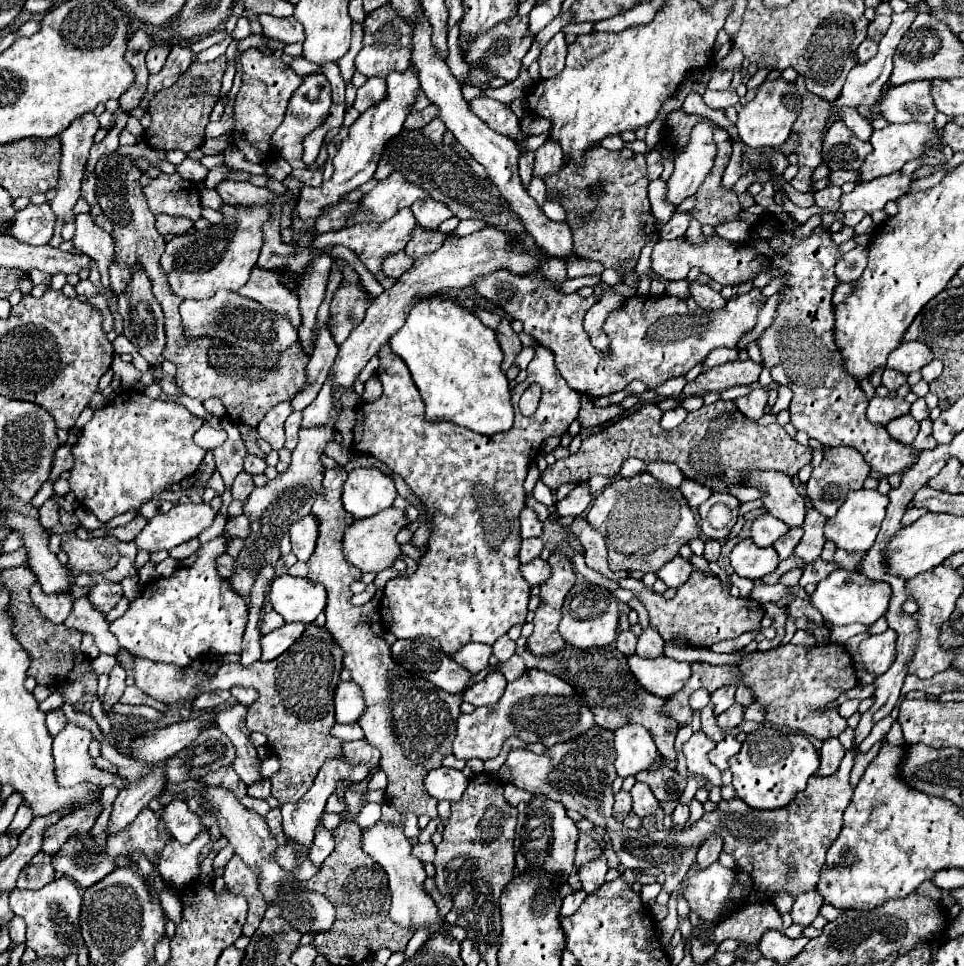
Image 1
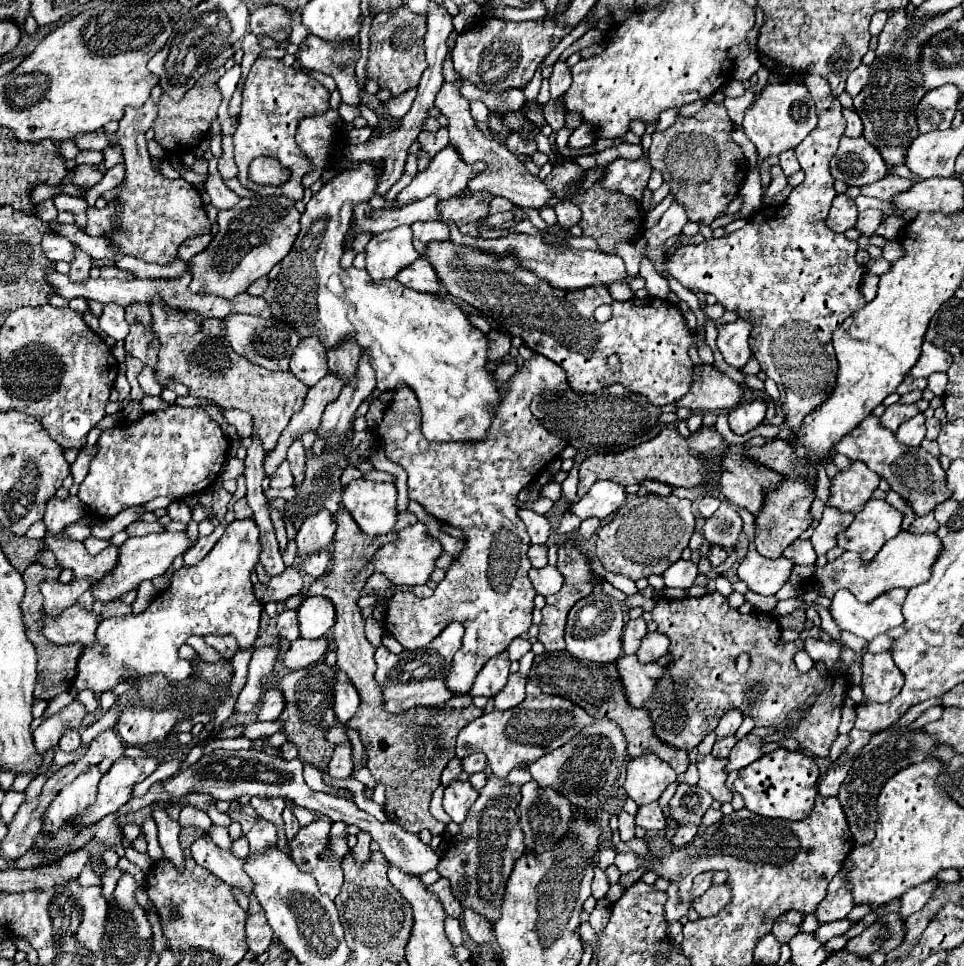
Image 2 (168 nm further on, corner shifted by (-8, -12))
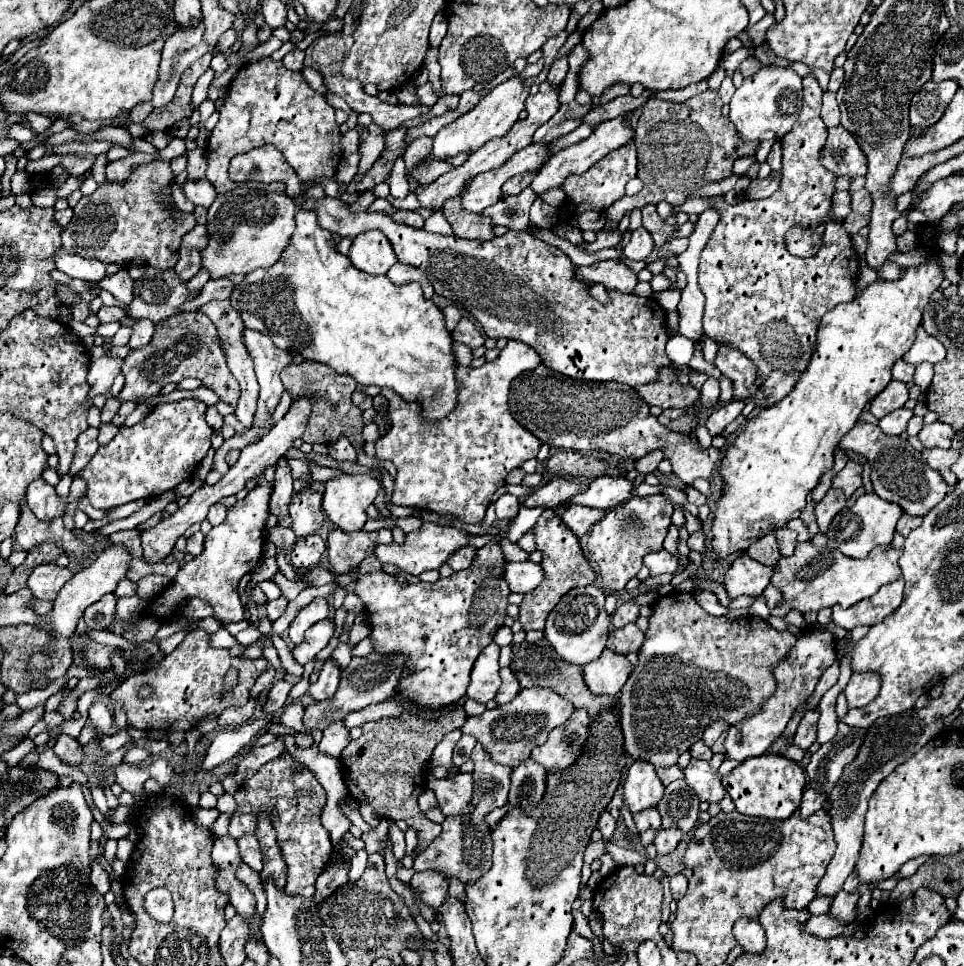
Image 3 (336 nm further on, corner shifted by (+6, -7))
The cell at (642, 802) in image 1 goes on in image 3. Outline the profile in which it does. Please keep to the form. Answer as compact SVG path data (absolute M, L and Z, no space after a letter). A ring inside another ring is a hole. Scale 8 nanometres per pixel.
M643 810L641 814L635 814L633 820L635 820L635 826L639 832L645 832L649 828L653 828L653 830L661 828L661 816L657 810Z

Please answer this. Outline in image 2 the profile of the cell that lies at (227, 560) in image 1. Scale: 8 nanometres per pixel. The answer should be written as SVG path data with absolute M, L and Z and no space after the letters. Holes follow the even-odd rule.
M287 567L279 577L273 577L265 585L263 583L253 585L253 593L261 605L299 595L301 589L303 589L303 577L295 567Z

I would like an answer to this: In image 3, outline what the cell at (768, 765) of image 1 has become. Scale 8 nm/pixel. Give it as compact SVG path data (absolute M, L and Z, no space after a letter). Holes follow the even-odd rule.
M763 754L761 758L749 758L739 768L723 778L723 786L731 800L735 802L737 812L747 816L759 816L769 820L785 820L801 806L801 794L805 786L803 768L789 760L777 758L775 754Z

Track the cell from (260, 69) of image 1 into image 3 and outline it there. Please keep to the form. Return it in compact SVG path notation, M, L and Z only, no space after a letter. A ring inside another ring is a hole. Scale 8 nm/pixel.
M263 58L259 62L241 66L237 76L229 84L227 98L219 110L219 122L207 140L207 180L215 186L217 192L229 192L237 188L237 184L227 178L227 168L231 158L237 154L245 154L251 148L257 148L263 144L273 144L285 156L285 160L291 164L291 168L297 172L301 180L333 178L337 164L343 156L339 140L341 140L341 130L335 122L335 110L327 104L325 96L315 92L305 82L301 72L287 70L283 62Z

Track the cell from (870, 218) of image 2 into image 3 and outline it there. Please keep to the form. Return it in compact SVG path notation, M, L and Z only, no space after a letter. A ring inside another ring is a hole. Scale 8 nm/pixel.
M861 188L861 190L853 192L851 208L853 208L853 212L855 212L855 214L869 214L871 206L873 206L873 200L871 200L869 190L863 190L863 188Z

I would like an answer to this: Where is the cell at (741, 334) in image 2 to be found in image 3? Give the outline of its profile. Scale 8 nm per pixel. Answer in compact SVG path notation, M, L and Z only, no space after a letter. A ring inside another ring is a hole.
M727 346L719 348L715 366L719 368L719 372L723 376L727 376L733 382L733 386L735 386L733 398L737 398L737 400L753 398L755 392L759 390L759 386L755 384L755 380L759 378L759 370L739 350L733 350Z

